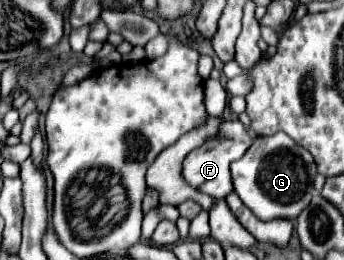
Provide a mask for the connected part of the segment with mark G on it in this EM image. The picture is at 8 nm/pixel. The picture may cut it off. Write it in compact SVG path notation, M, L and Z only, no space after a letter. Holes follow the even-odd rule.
M276 133L270 137L256 137L250 149L242 159L230 165L234 191L242 199L242 203L260 219L276 219L286 217L294 219L312 199L314 195L314 177L316 165L312 155L294 143L286 133ZM256 169L258 169L258 185L256 185Z

